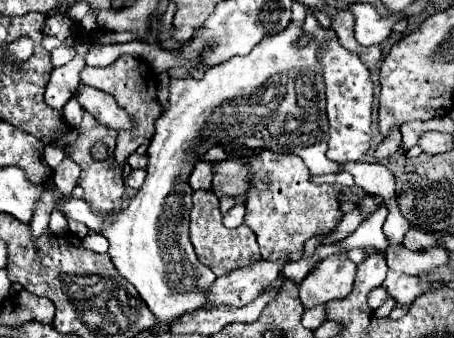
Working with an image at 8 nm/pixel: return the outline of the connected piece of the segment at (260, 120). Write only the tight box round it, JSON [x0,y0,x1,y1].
[53,16,411,322]

